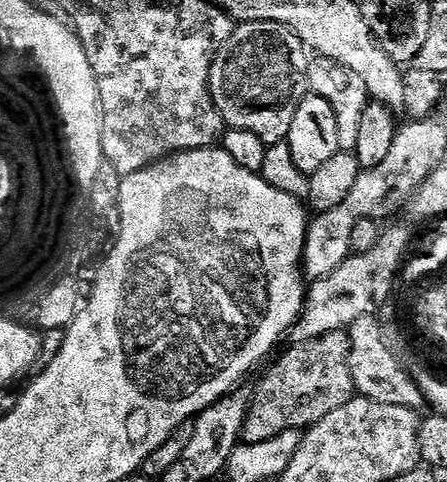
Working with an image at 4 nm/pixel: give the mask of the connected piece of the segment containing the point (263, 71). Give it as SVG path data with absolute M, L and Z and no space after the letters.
M244 22L235 25L232 36L214 58L210 69L210 91L212 100L220 112L223 123L229 129L244 128L244 132L256 132L267 146L286 141L296 116L296 108L310 93L308 68L311 55L296 32L280 23Z

